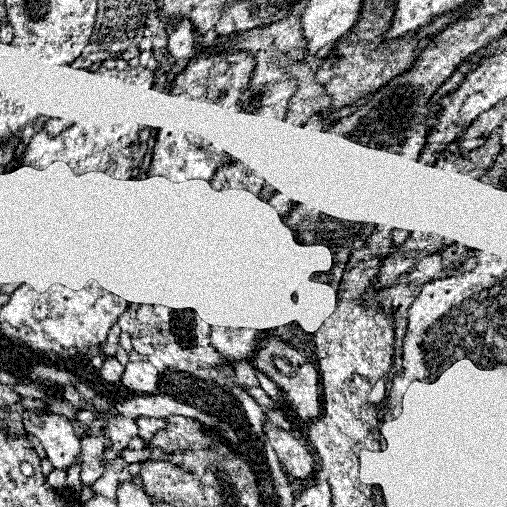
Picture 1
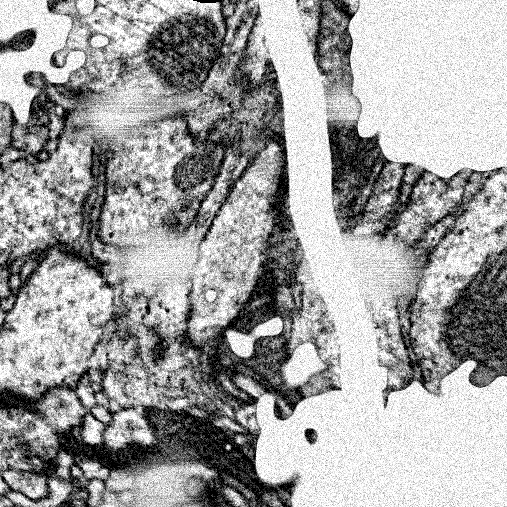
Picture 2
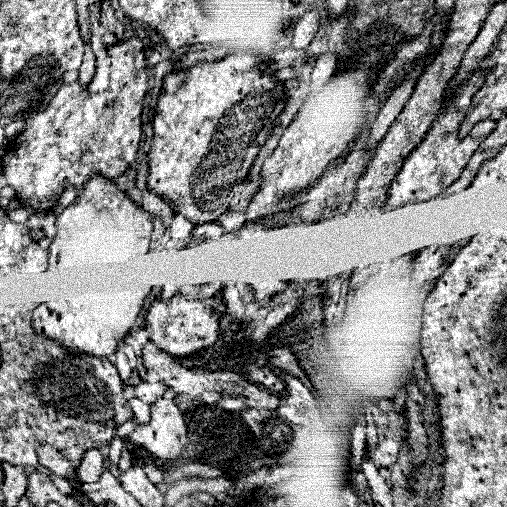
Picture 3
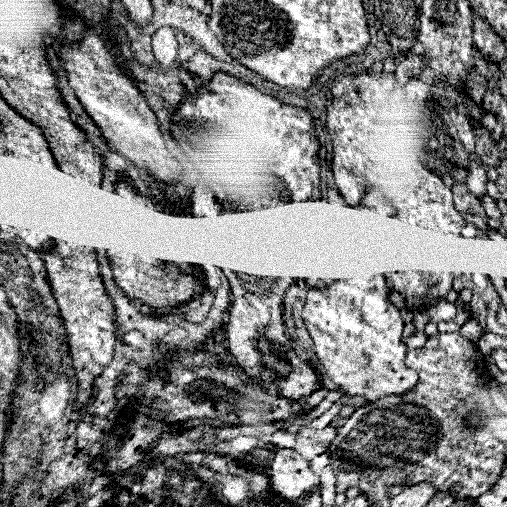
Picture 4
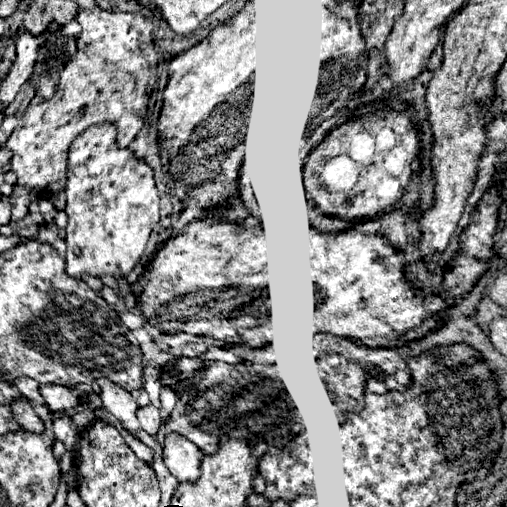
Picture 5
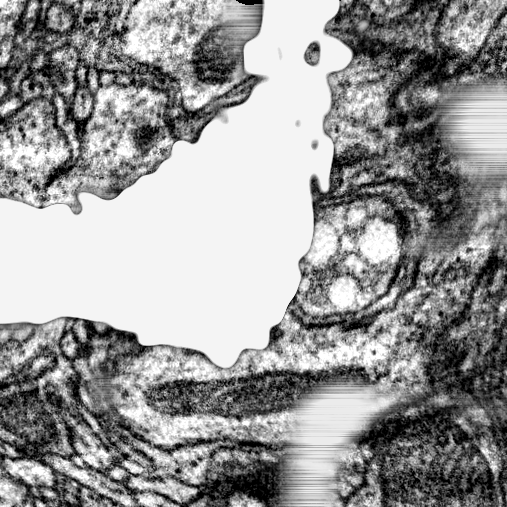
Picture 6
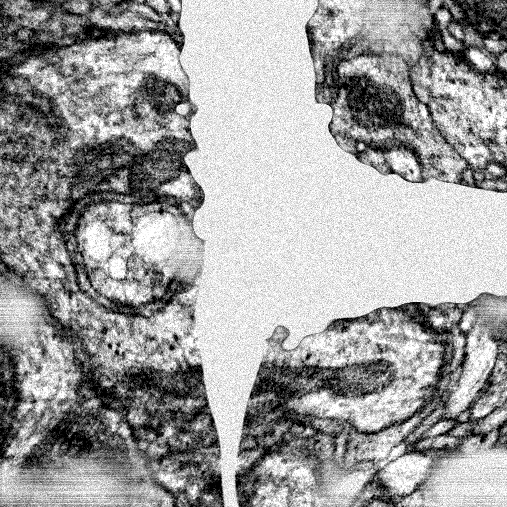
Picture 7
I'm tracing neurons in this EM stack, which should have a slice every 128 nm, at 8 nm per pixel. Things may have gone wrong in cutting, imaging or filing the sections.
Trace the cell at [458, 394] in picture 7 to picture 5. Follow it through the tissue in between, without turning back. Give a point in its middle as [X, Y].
[113, 397]

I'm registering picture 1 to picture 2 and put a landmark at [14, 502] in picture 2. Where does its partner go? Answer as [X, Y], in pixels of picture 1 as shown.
[31, 440]

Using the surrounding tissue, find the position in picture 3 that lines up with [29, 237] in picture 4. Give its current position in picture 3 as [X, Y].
[435, 161]

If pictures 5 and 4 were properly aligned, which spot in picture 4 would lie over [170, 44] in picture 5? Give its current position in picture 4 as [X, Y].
[310, 96]

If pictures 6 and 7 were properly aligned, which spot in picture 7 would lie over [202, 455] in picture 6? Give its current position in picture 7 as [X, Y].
[331, 432]

